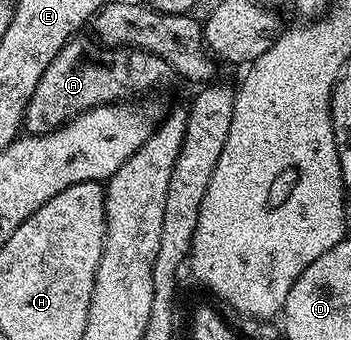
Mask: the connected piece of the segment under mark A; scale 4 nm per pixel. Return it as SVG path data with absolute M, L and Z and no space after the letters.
M72 38L65 44L60 50L60 54L56 54L56 58L52 58L48 70L44 70L40 82L36 82L36 90L26 107L26 119L24 121L25 131L29 135L43 136L53 132L56 128L62 127L67 120L78 116L81 112L87 112L88 109L101 104L126 102L131 97L141 97L138 96L141 92L146 92L149 88L164 83L168 78L171 79L172 73L168 62L164 62L164 58L160 58L156 54L145 52L143 48L111 48L103 46L93 39L90 39L91 41L78 39L82 38Z

